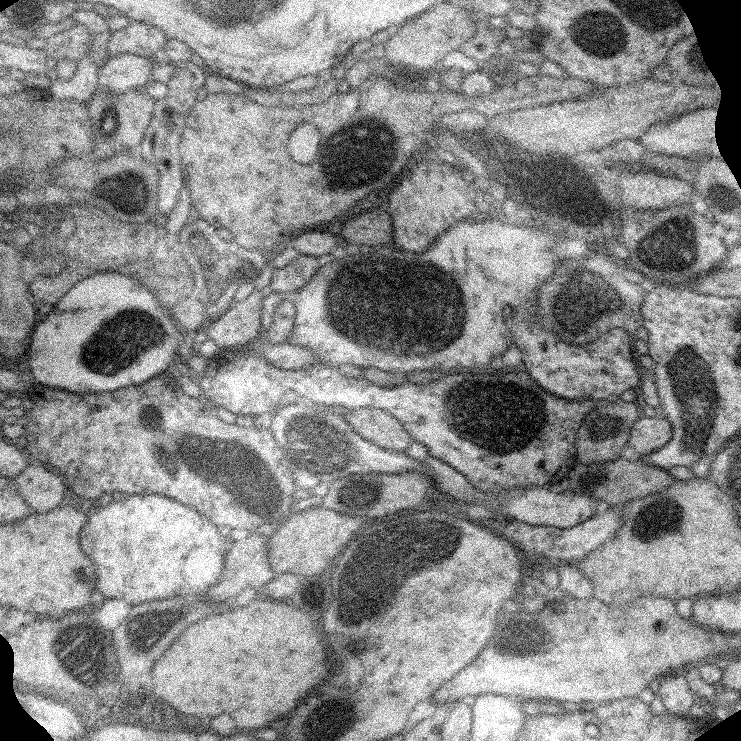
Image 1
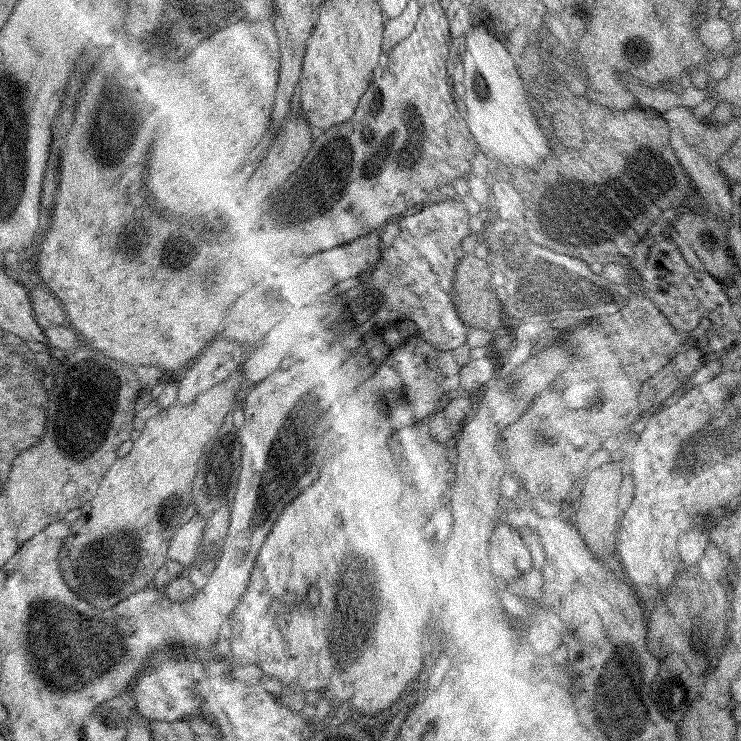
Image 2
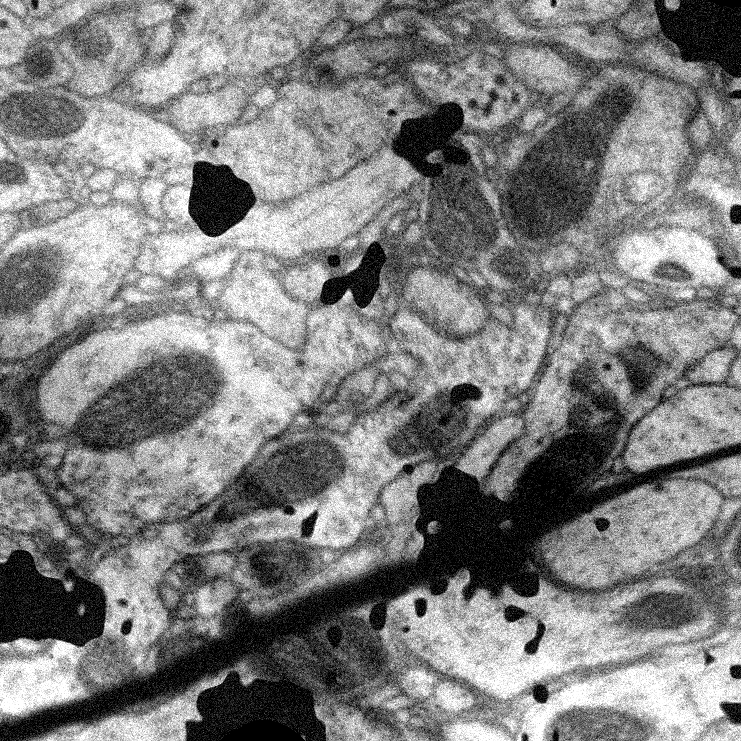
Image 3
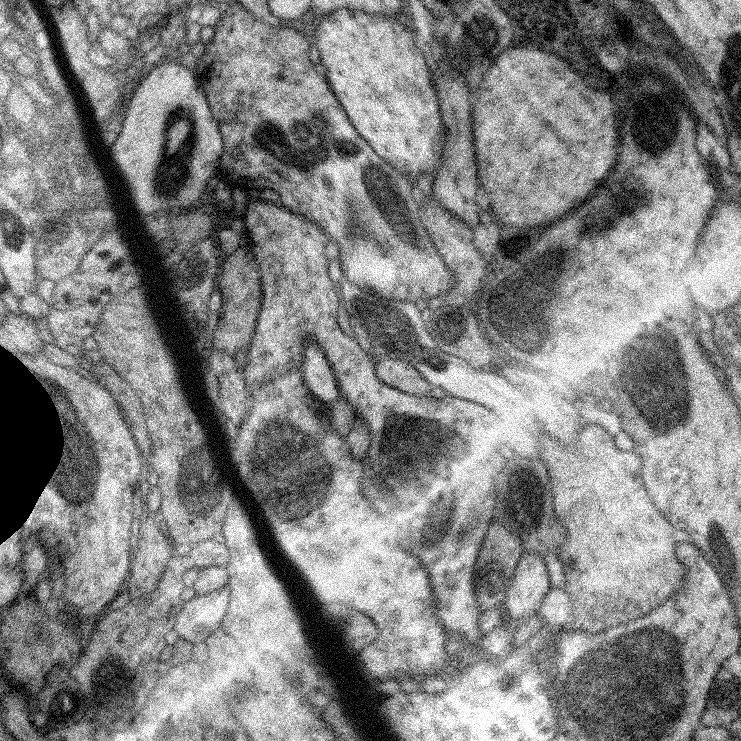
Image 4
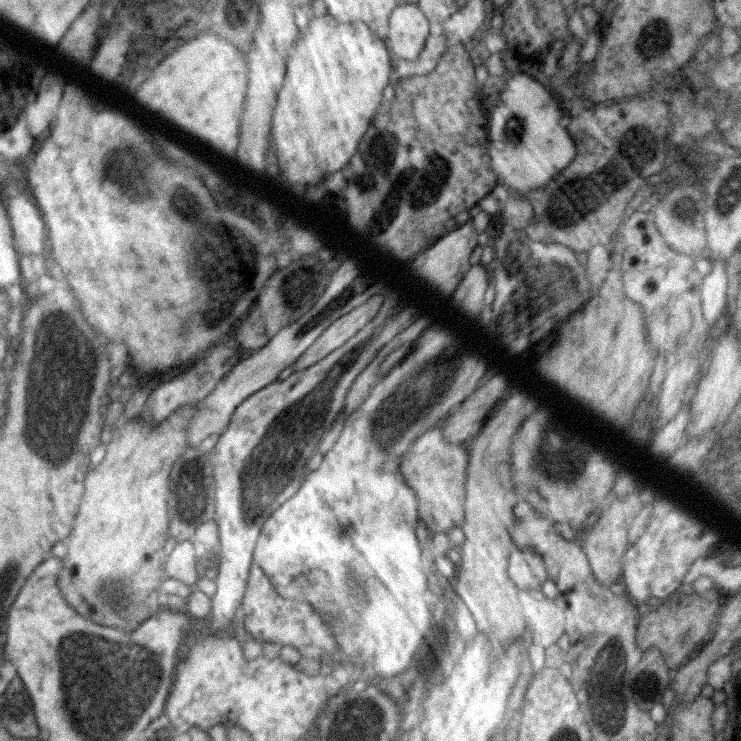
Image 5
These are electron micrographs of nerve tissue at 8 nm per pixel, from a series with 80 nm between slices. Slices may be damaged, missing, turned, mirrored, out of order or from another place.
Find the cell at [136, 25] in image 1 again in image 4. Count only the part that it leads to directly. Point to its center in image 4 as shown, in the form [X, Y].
[17, 338]

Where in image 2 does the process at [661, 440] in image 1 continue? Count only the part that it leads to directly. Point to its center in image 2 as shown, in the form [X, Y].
[185, 543]

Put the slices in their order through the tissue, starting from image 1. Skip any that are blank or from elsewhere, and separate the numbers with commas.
1, 4, 5, 2, 3

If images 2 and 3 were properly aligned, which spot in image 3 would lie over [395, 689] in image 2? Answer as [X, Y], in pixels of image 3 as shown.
[78, 358]

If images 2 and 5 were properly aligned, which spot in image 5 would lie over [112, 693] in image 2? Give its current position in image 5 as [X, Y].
[155, 717]

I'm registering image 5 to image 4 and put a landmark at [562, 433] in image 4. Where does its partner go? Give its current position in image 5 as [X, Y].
[150, 436]

